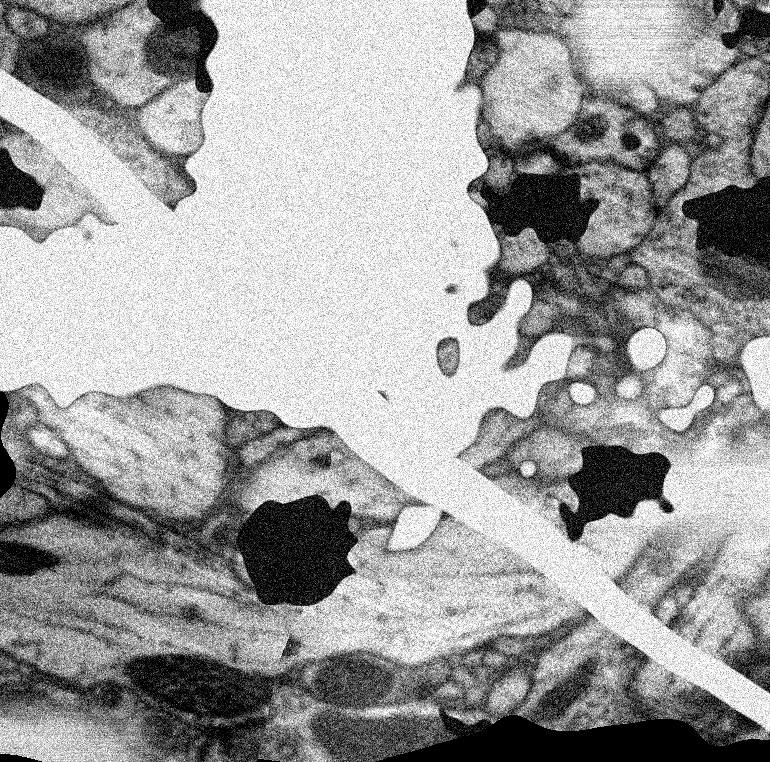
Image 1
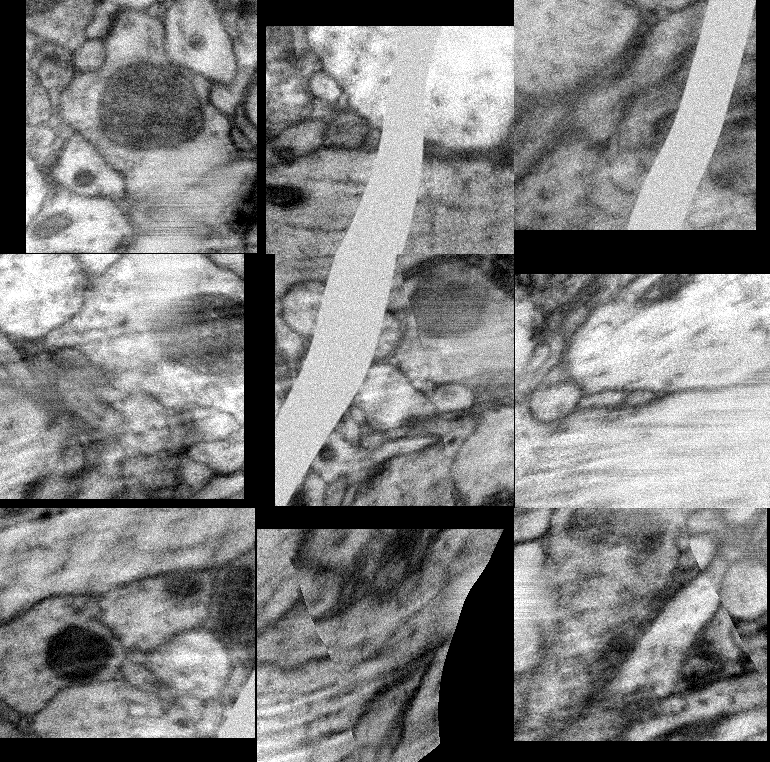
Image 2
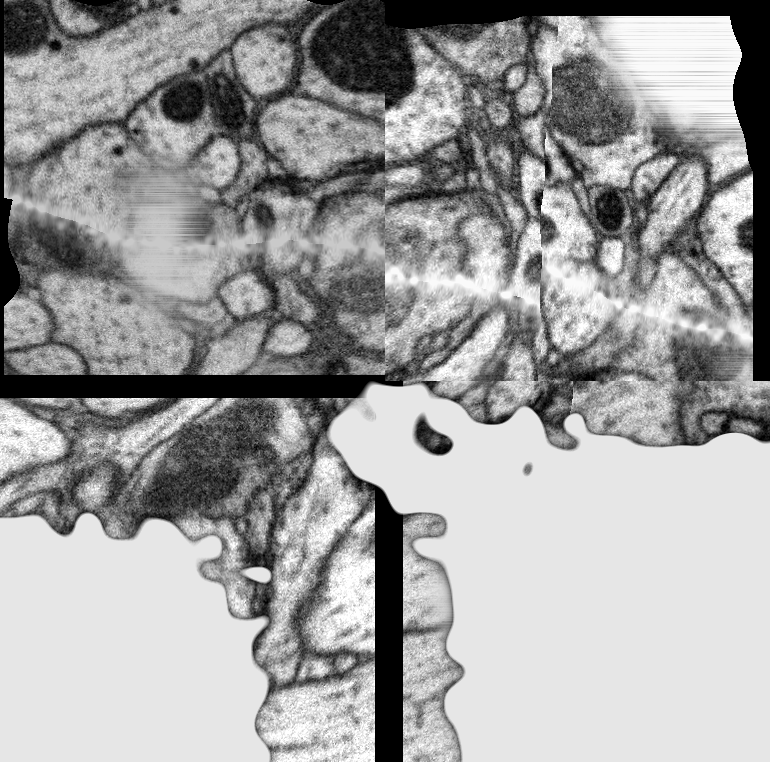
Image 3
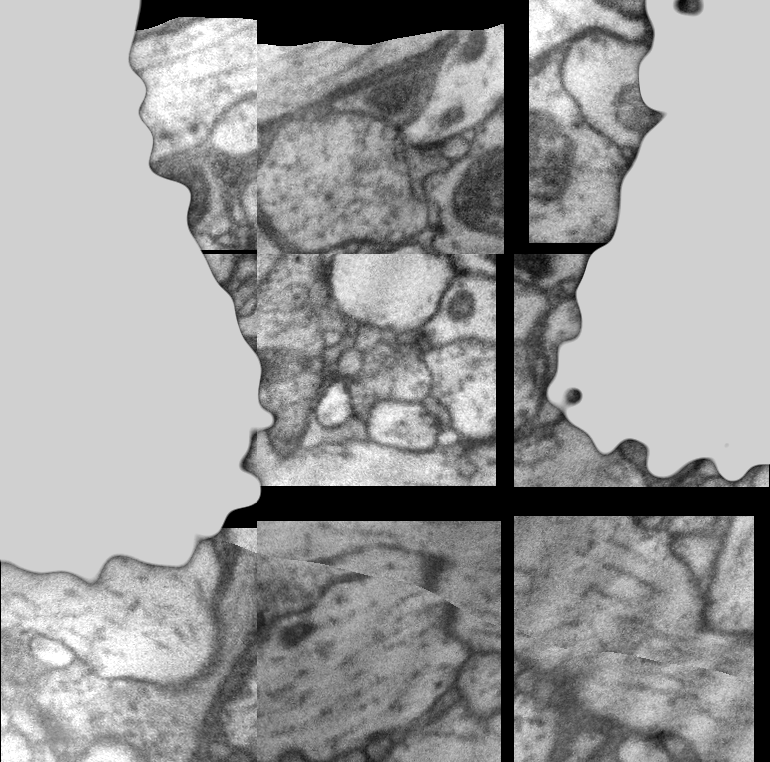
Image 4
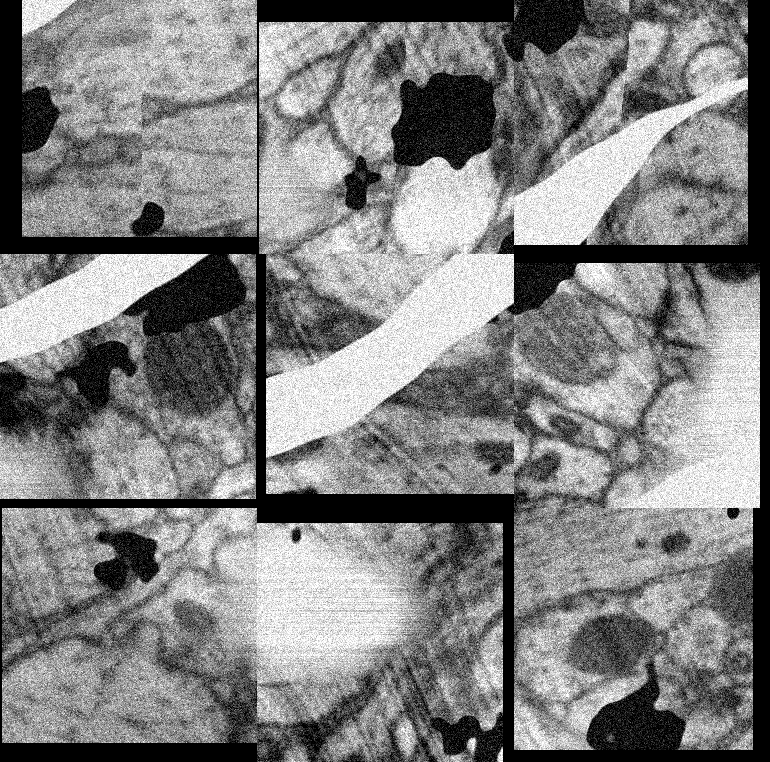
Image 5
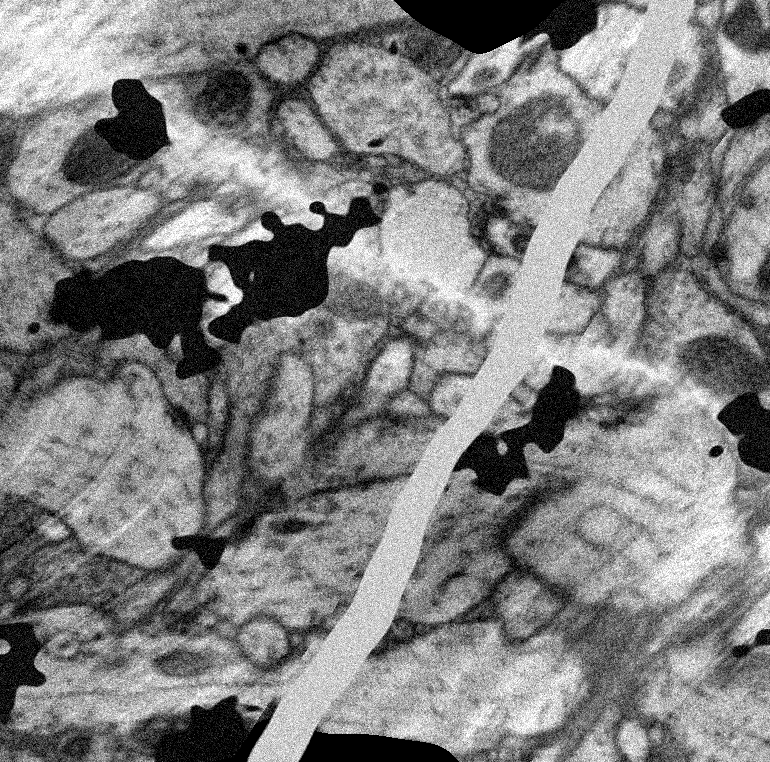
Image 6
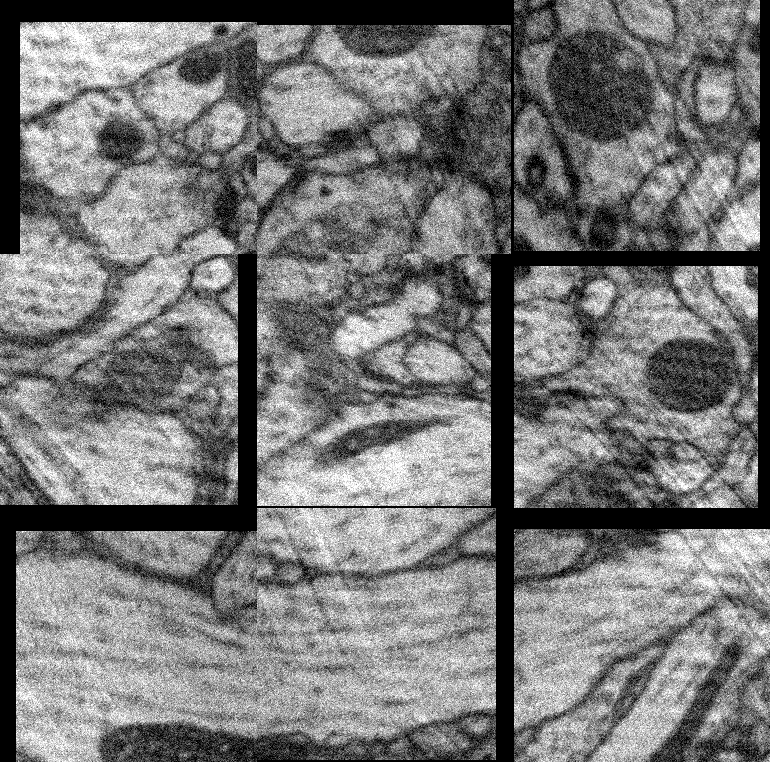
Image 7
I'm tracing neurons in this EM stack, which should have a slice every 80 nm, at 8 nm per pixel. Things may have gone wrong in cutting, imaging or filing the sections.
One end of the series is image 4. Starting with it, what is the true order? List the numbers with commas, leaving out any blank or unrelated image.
4, 6, 5, 1, 2, 7, 3

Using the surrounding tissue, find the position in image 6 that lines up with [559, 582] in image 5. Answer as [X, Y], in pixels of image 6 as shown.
[61, 82]

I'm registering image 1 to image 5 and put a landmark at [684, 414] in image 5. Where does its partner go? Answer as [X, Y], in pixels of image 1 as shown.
[745, 97]

